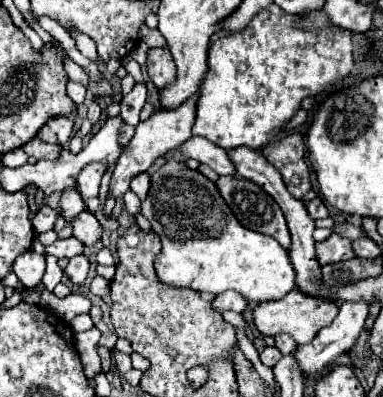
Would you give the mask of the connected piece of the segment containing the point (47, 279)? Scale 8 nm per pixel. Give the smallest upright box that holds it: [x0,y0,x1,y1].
[42,257,62,293]

